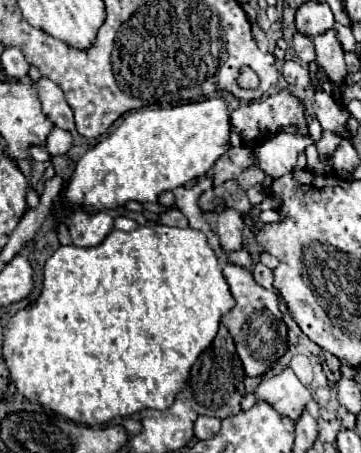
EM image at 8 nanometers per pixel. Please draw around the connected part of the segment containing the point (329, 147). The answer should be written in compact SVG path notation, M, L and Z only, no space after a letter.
M323 130L323 134L321 134L319 142L315 142L317 152L319 152L319 156L321 156L321 162L327 162L327 160L331 158L331 154L339 148L339 142L341 142L341 140L343 140L341 136L337 136L337 134L333 134L333 132Z

